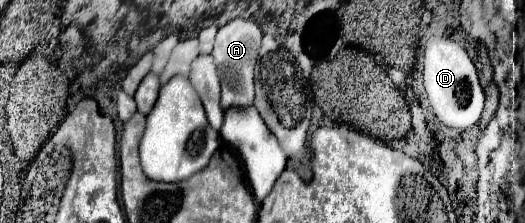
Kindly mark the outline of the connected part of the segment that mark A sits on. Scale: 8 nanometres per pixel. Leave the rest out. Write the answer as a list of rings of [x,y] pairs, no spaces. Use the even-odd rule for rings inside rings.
[[[235,18],[229,24],[225,24],[223,28],[219,28],[217,38],[215,38],[213,58],[215,58],[217,70],[219,70],[219,78],[221,78],[221,90],[223,90],[221,92],[221,106],[223,106],[223,110],[253,106],[253,98],[255,98],[253,78],[255,78],[255,62],[257,62],[261,38],[263,38],[263,34],[253,20]]]

